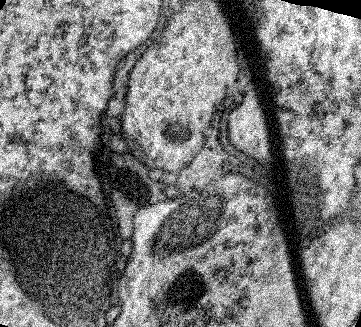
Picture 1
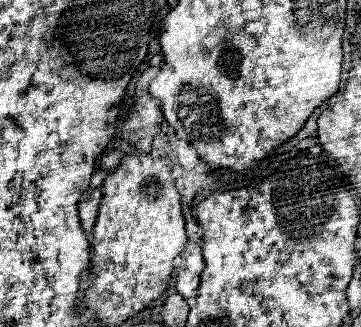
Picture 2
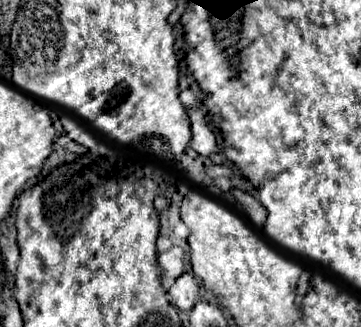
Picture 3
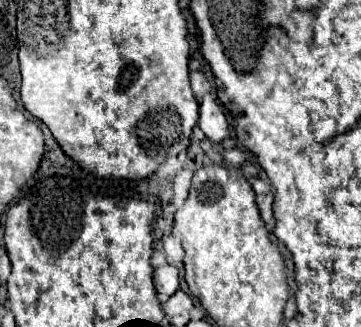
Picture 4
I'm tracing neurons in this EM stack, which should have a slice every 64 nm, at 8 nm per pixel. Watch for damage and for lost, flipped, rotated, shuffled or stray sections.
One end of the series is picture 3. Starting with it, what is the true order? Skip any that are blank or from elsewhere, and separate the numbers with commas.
3, 4, 2, 1

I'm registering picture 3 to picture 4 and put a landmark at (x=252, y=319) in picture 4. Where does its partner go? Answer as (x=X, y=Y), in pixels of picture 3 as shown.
(x=262, y=299)

